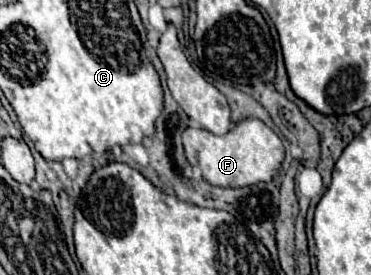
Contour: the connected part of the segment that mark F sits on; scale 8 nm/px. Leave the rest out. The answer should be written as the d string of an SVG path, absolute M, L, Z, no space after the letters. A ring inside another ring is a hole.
M244 118L234 122L232 128L222 136L216 136L202 128L186 128L182 134L182 146L186 160L202 172L202 178L222 188L270 182L284 160L282 140L272 128L256 118Z

